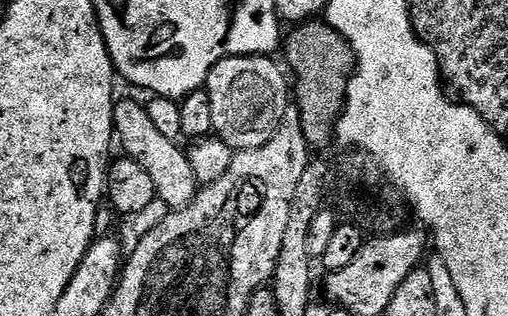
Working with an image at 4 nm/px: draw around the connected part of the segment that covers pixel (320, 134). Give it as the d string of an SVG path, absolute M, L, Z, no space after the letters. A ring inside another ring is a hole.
M306 20L306 21L302 22L301 24L295 25L293 27L293 29L291 29L291 30L294 30L294 31L292 31L291 34L289 31L289 33L287 33L284 38L284 54L285 54L285 50L286 50L286 58L288 61L290 61L290 66L291 66L291 67L289 66L289 69L292 71L292 74L293 74L292 69L294 69L294 74L296 77L298 77L298 99L296 99L296 105L298 107L298 111L300 112L300 124L302 125L302 131L304 132L304 136L306 137L306 144L307 144L307 146L310 147L311 151L318 152L318 150L326 150L329 148L330 145L332 145L332 144L335 145L336 131L338 129L338 118L341 116L343 110L346 109L346 93L348 92L348 84L350 83L350 77L353 76L353 74L354 74L354 68L356 65L356 63L354 61L354 49L350 47L350 41L348 41L347 38L344 37L340 32L336 32L334 30L334 28L332 26L330 26L329 23L327 23L325 20Z

